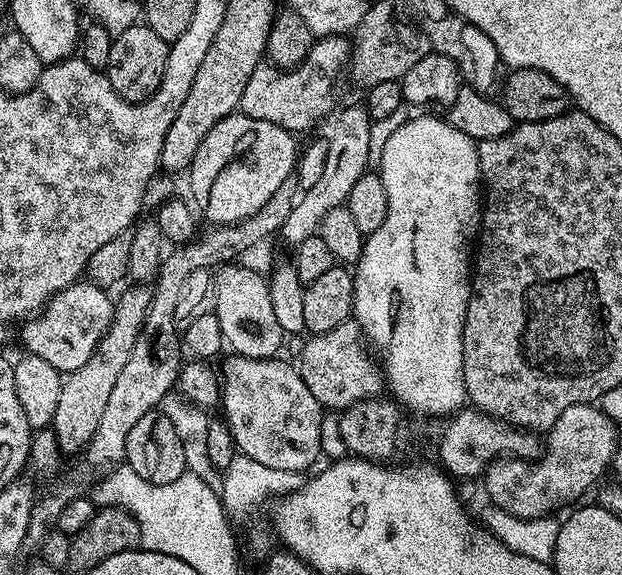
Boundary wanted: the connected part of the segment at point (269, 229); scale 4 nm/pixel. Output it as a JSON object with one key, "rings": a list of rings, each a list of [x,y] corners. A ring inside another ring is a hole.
{"rings":[[[290,179],[288,181],[285,181],[283,183],[283,187],[279,187],[279,191],[275,191],[275,195],[271,195],[271,199],[267,199],[267,203],[263,203],[263,207],[259,207],[259,211],[255,211],[255,215],[251,215],[247,219],[243,219],[242,221],[237,221],[233,225],[213,225],[212,227],[209,227],[209,230],[206,231],[205,234],[202,232],[200,235],[194,236],[193,240],[180,246],[177,248],[174,248],[172,251],[173,254],[166,256],[164,260],[162,260],[161,263],[161,269],[159,272],[157,272],[157,276],[155,278],[155,286],[157,285],[157,289],[154,288],[152,290],[153,294],[153,301],[149,305],[149,315],[145,319],[145,326],[141,328],[141,334],[139,335],[139,339],[135,343],[135,347],[133,348],[133,354],[131,355],[131,359],[127,359],[127,364],[124,365],[123,371],[119,371],[119,379],[115,379],[115,387],[111,391],[111,395],[109,396],[108,402],[107,402],[107,408],[103,410],[103,419],[99,423],[98,429],[95,430],[95,435],[92,439],[90,439],[88,445],[85,446],[83,450],[83,458],[85,457],[85,460],[83,460],[79,466],[76,467],[75,471],[66,479],[66,481],[61,481],[58,483],[57,486],[54,487],[53,490],[50,491],[49,494],[46,495],[46,497],[38,496],[36,500],[34,500],[33,503],[33,510],[31,511],[31,520],[27,523],[27,535],[23,535],[23,547],[21,548],[22,554],[28,555],[28,553],[36,554],[38,551],[41,550],[43,547],[43,539],[47,539],[47,535],[49,532],[55,528],[57,528],[57,516],[63,512],[63,507],[67,507],[67,503],[71,503],[71,499],[75,499],[76,497],[82,496],[98,480],[98,478],[102,478],[105,476],[106,473],[109,472],[111,469],[117,468],[118,465],[122,464],[125,460],[125,448],[127,447],[127,435],[129,432],[131,432],[131,427],[135,427],[135,423],[139,423],[139,419],[143,419],[143,415],[147,415],[148,413],[154,412],[162,404],[162,401],[165,400],[167,397],[167,394],[170,392],[168,391],[169,388],[176,386],[179,381],[179,374],[181,372],[181,367],[183,364],[183,356],[181,357],[181,353],[183,354],[183,341],[182,338],[179,336],[179,330],[176,325],[176,323],[173,322],[175,319],[175,307],[179,303],[179,295],[183,295],[183,283],[187,279],[187,275],[191,275],[191,271],[199,271],[200,269],[206,268],[207,263],[205,261],[217,261],[216,263],[229,263],[232,262],[234,259],[240,258],[237,257],[240,255],[240,253],[245,253],[248,251],[248,249],[253,249],[256,247],[257,244],[260,243],[260,241],[265,241],[268,239],[269,236],[280,234],[281,228],[283,227],[284,220],[287,219],[289,214],[291,213],[293,209],[293,205],[296,204],[299,198],[299,186],[296,182],[296,180]]]}

